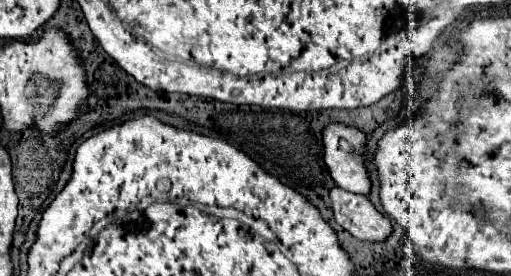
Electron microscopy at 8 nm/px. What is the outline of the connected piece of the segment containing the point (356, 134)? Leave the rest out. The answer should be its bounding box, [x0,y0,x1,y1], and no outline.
[324,123,372,195]

